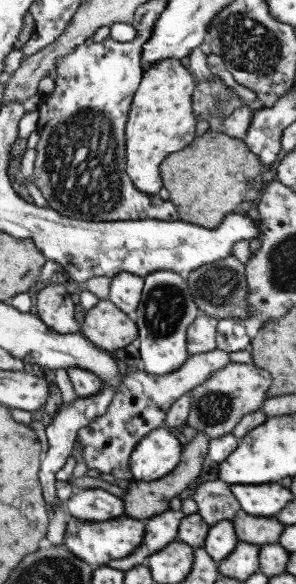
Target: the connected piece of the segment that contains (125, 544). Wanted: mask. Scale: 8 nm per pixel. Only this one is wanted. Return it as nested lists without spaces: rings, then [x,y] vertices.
[[[126,514],[107,521],[82,521],[78,517],[69,516],[64,544],[80,560],[98,568],[107,566],[107,562],[112,559],[129,557],[138,547],[141,547],[145,537],[145,526],[144,521],[133,519]]]

